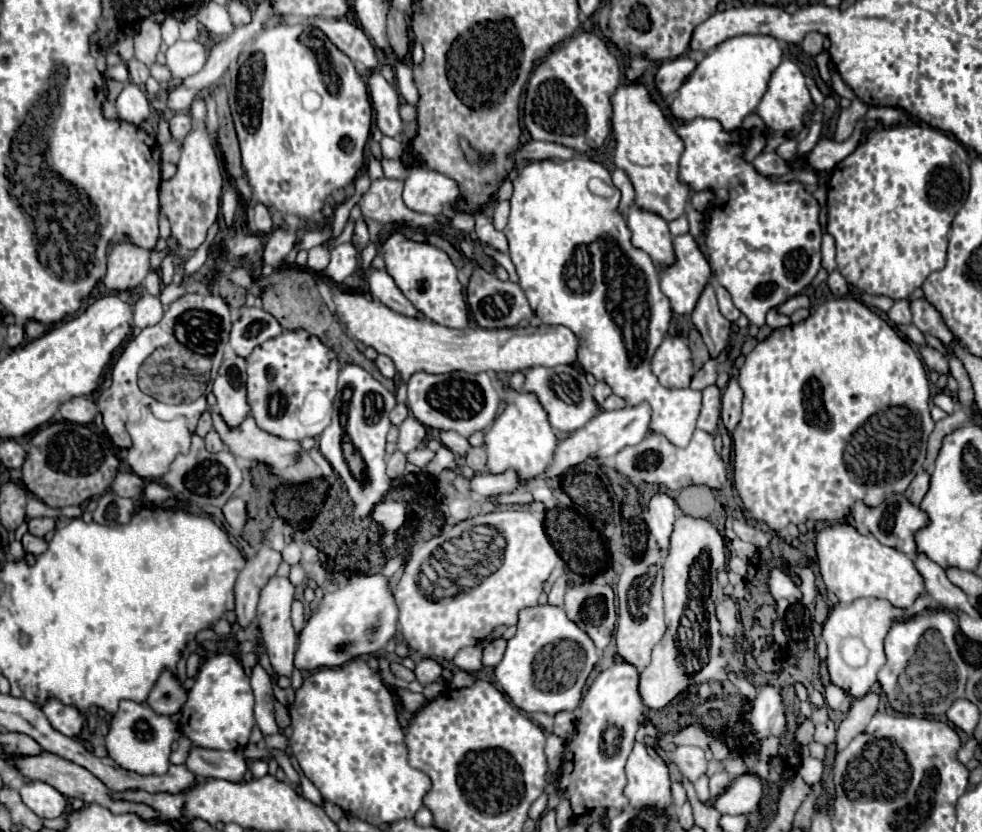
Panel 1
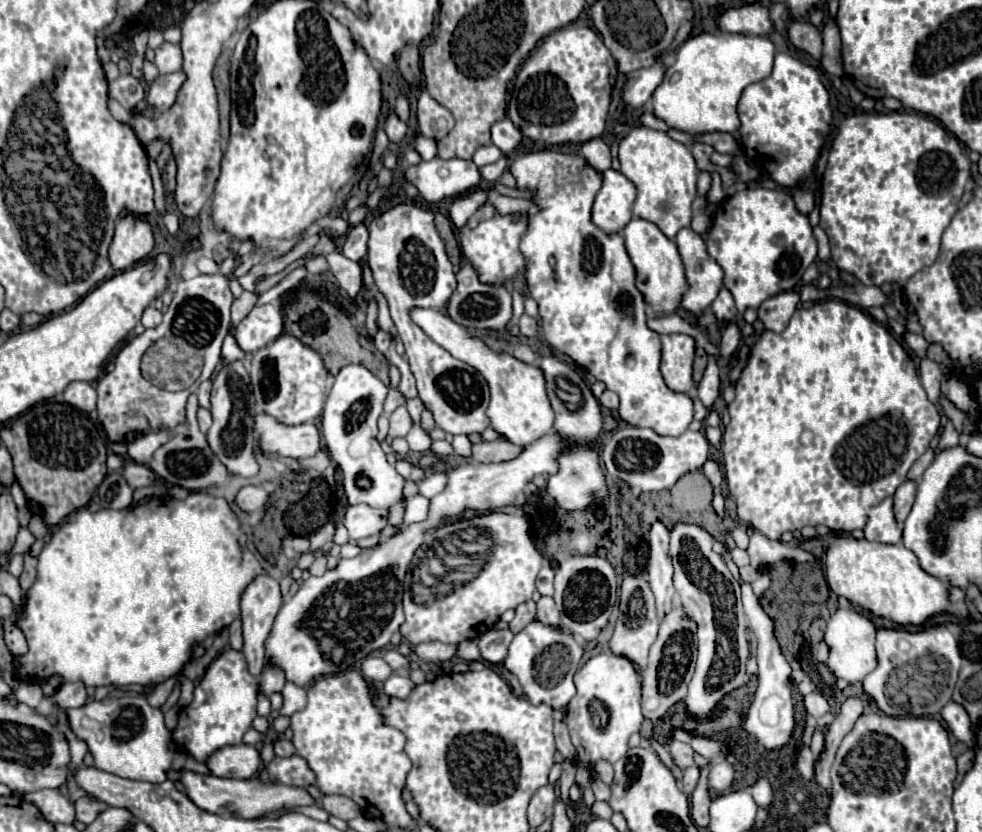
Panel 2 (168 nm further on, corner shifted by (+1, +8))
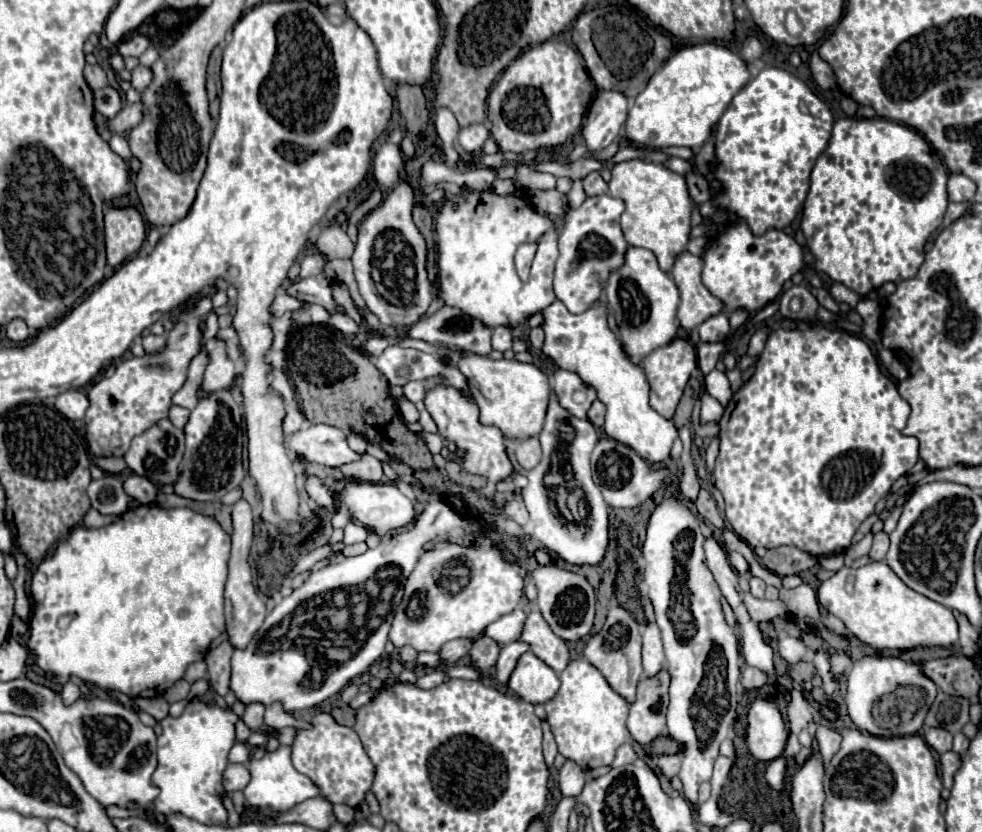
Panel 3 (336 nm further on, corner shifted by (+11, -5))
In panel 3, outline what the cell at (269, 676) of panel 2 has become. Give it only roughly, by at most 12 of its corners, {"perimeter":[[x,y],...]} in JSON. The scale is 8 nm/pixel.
{"perimeter":[[249,704],[243,722],[251,732],[257,732],[263,724],[263,704]]}

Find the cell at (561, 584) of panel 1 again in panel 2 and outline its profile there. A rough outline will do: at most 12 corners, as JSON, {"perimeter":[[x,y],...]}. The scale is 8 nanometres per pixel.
{"perimeter":[[553,597],[537,601],[537,619],[559,625]]}

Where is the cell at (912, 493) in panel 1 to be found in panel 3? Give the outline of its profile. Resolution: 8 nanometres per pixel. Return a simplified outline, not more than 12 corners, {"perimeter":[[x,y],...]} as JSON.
{"perimeter":[[875,534],[869,558],[873,562],[885,560],[889,536]]}

